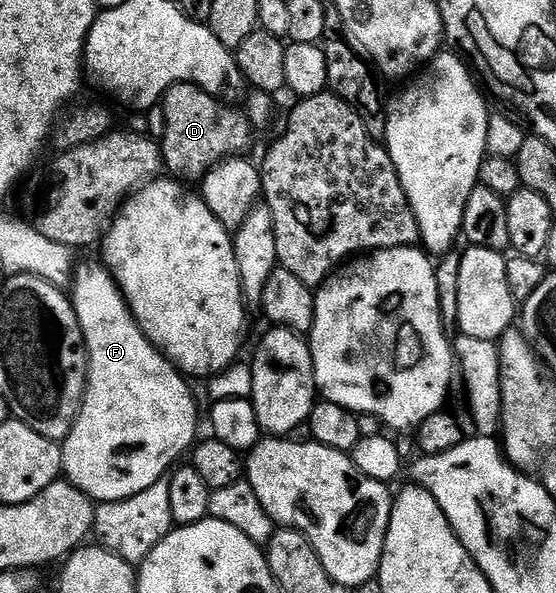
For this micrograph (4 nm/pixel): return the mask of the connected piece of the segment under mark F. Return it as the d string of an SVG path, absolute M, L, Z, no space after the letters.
M78 263L71 281L73 309L77 312L85 335L85 350L89 353L89 378L77 421L63 441L61 467L64 479L70 484L83 490L93 501L106 504L131 498L147 490L147 486L155 486L155 482L166 479L170 469L180 461L177 459L185 451L186 455L198 439L197 400L189 389L190 381L177 365L143 334L112 272L97 264Z

